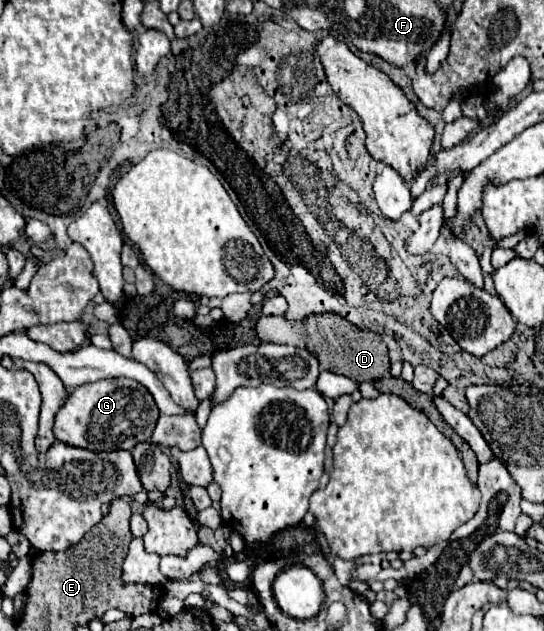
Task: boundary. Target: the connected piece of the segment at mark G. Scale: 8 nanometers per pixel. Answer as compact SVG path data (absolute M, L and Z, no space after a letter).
M102 379L76 387L54 419L54 437L60 443L88 449L88 451L112 451L132 449L134 445L152 437L158 421L158 407L148 391L134 379Z

